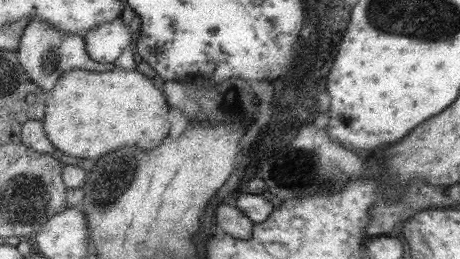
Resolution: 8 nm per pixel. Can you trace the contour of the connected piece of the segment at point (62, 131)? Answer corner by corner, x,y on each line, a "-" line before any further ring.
118,66
99,73
84,69
66,72
58,79
57,86
49,93
42,121
46,136
58,152
74,158
100,158
104,156
102,152
108,154
128,144
136,144
140,148
150,150
158,146
164,140
164,136
168,136
170,132
168,104
166,104
164,94
154,86
152,79
146,78
144,74
140,74
140,71
126,71

